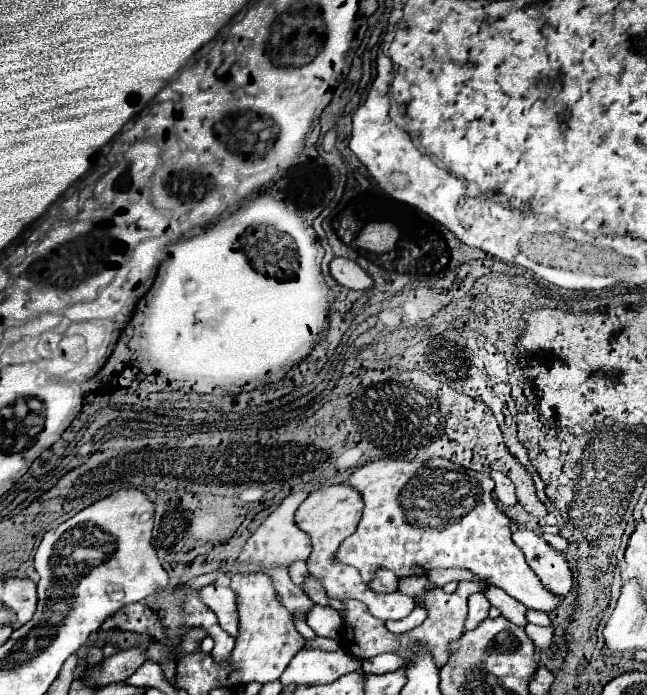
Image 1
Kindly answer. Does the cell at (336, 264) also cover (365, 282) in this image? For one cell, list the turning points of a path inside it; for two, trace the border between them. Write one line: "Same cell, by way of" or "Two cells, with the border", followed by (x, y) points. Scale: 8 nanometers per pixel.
Same cell, by way of (349, 270)

